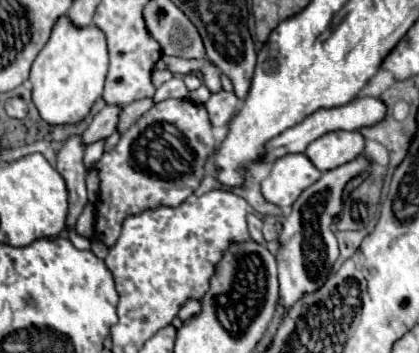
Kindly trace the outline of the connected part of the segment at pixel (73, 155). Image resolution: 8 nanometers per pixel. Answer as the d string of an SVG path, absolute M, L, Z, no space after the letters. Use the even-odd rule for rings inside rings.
M69 137L63 149L57 153L57 173L65 179L69 193L69 213L65 221L67 229L75 229L77 217L81 215L87 203L87 187L85 187L87 171L83 167L83 153L85 145L81 143L81 137Z

